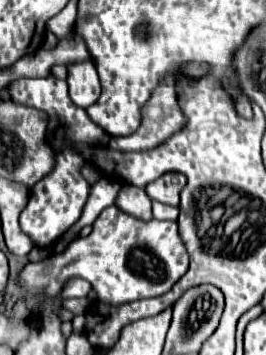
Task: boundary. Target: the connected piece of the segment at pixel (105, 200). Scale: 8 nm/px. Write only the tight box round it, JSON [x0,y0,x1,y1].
[66,178,118,236]

